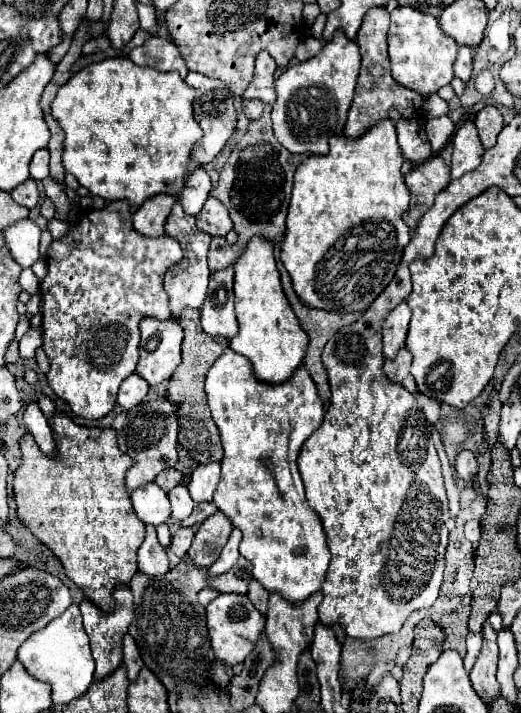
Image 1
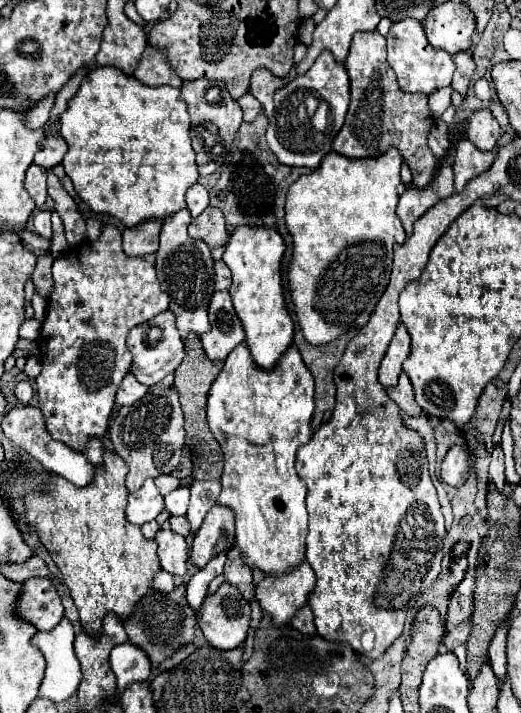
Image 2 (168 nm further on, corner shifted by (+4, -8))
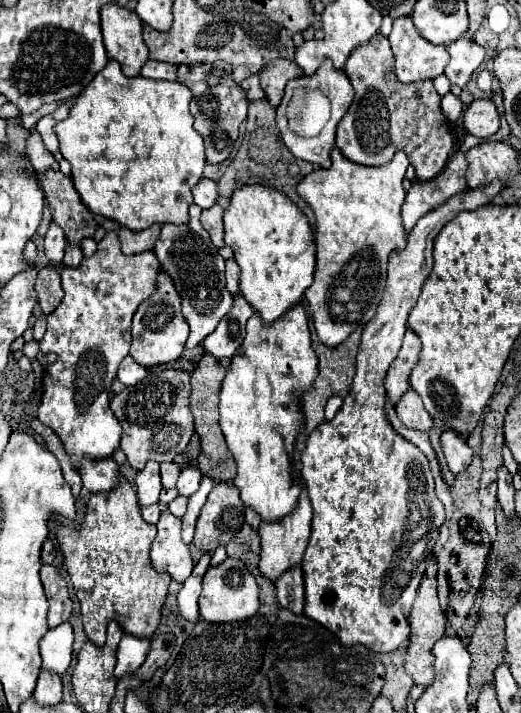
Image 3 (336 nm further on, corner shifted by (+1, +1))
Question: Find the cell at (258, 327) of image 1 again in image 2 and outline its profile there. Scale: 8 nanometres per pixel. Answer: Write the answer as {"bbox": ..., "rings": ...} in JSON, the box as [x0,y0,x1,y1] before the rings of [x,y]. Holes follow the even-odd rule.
{"bbox":[224,225,294,369],"rings":[[[240,225],[236,233],[230,235],[224,245],[224,263],[232,271],[232,303],[246,331],[246,345],[250,353],[262,369],[272,369],[276,359],[288,349],[292,343],[294,321],[286,307],[284,287],[282,287],[282,257],[286,251],[286,243],[276,229],[252,229],[248,225]]]}

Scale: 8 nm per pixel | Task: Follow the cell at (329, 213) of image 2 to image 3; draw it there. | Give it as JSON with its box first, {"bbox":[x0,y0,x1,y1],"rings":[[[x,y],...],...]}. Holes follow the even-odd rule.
{"bbox":[297,148,409,346],"rings":[[[333,148],[331,158],[331,168],[313,170],[297,184],[297,192],[315,214],[315,280],[307,288],[305,300],[309,304],[319,340],[327,346],[339,346],[355,328],[365,326],[375,316],[385,288],[387,258],[393,250],[405,246],[407,232],[401,222],[401,204],[405,200],[403,178],[409,160],[405,152],[397,152],[385,166],[359,166],[347,160],[339,148]]]}

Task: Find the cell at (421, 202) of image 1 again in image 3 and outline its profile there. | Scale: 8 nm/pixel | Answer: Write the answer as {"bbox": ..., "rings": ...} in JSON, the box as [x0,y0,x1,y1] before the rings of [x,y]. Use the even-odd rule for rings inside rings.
{"bbox":[401,150,467,232],"rings":[[[457,150],[439,176],[435,176],[433,180],[427,180],[427,182],[413,182],[413,186],[407,192],[407,198],[403,202],[403,212],[401,212],[405,232],[411,232],[415,222],[421,216],[425,216],[429,210],[447,202],[453,194],[467,190],[465,170],[467,170],[465,156],[461,150]]]}

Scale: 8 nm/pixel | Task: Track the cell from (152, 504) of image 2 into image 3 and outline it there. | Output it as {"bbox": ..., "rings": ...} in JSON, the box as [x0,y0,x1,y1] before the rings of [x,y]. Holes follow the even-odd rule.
{"bbox":[135,462,163,508],"rings":[[[147,462],[143,472],[137,472],[135,486],[137,486],[137,500],[139,500],[141,508],[159,502],[159,492],[163,488],[161,476],[159,476],[159,464]]]}

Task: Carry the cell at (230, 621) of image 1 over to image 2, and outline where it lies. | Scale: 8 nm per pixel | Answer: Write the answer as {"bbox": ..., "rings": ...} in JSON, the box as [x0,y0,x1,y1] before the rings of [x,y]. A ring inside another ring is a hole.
{"bbox":[198,583,250,649],"rings":[[[222,583],[216,593],[204,599],[198,623],[212,647],[234,649],[248,635],[250,603],[240,597],[234,585]]]}

